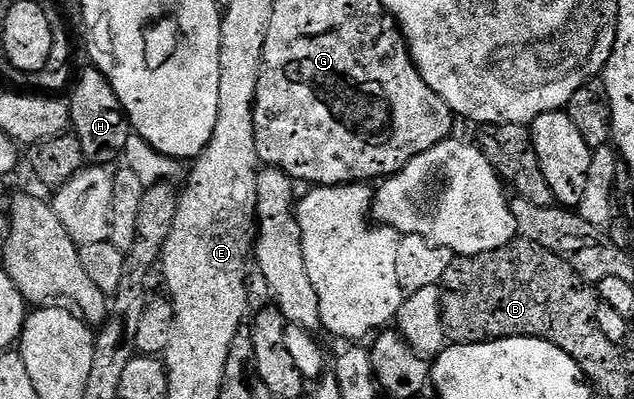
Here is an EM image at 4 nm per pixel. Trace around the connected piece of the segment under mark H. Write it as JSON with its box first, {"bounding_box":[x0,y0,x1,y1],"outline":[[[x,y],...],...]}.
{"bounding_box":[70,66,130,166],"outline":[[[95,66],[87,67],[81,70],[72,88],[70,128],[82,146],[85,161],[92,166],[108,166],[111,160],[125,155],[130,135],[128,113],[118,102],[118,94],[114,94],[114,86],[110,86],[107,78]]]}

